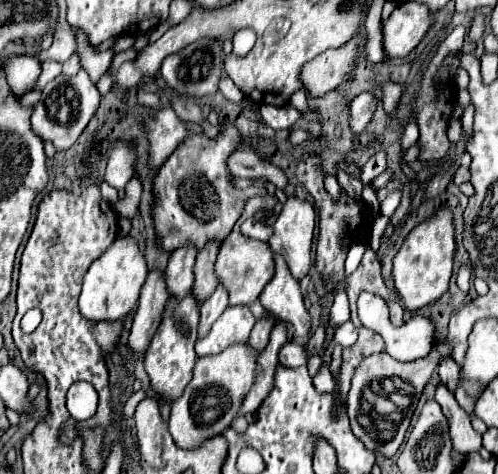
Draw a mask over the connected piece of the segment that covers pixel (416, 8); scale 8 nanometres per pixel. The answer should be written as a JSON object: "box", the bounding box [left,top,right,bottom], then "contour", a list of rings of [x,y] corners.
{"box":[382,1,432,57],"contour":[[[406,1],[396,5],[392,15],[382,23],[382,45],[386,57],[406,57],[426,35],[432,15],[426,5]]]}

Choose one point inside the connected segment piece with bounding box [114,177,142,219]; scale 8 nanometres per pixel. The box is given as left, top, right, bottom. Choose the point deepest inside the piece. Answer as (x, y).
(127, 206)

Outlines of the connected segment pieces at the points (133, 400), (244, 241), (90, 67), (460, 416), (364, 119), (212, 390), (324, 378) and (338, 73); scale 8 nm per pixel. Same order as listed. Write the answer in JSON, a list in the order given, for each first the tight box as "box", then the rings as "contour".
[{"box":[123,390,146,418],"contour":[[[139,390],[138,392],[133,393],[133,395],[127,400],[123,408],[124,418],[131,418],[135,413],[137,405],[146,397],[144,390]]]},{"box":[214,197,274,305],"contour":[[[252,197],[246,203],[244,215],[236,221],[232,233],[220,245],[220,253],[218,253],[218,259],[216,259],[216,265],[214,265],[214,273],[216,273],[218,281],[228,289],[230,305],[250,305],[250,303],[254,303],[260,297],[260,293],[266,287],[266,283],[274,277],[274,253],[272,253],[270,245],[266,241],[258,241],[258,239],[246,237],[240,231],[242,221],[246,217],[256,215],[258,211],[266,211],[268,201],[274,201],[274,197],[258,197],[258,199]]]},{"box":[76,31,114,83],"contour":[[[76,31],[76,33],[78,33],[78,47],[76,47],[76,51],[78,51],[80,57],[82,57],[82,67],[90,73],[90,79],[96,83],[96,81],[102,77],[102,73],[110,67],[110,61],[112,61],[112,57],[114,57],[114,53],[112,53],[112,51],[96,53],[96,51],[88,45],[86,35],[84,35],[82,31]]]},{"box":[436,385,482,455],"contour":[[[440,385],[436,389],[436,401],[440,403],[440,407],[448,419],[452,447],[458,453],[466,453],[466,455],[472,451],[480,451],[482,435],[478,431],[474,431],[474,427],[470,425],[470,415],[458,405],[458,401],[454,399],[454,393],[450,393],[444,385]]]},{"box":[350,91,378,135],"contour":[[[364,91],[350,101],[350,129],[354,135],[360,135],[364,131],[364,127],[368,125],[376,111],[376,105],[378,97],[370,91]]]},{"box":[170,345,258,449],"contour":[[[232,345],[216,355],[198,357],[194,365],[194,377],[186,385],[184,395],[172,403],[170,433],[184,449],[200,447],[206,439],[212,439],[234,421],[244,397],[254,385],[258,353],[250,345]]]},{"box":[314,363,336,391],"contour":[[[322,363],[320,371],[316,373],[316,377],[314,377],[314,385],[318,385],[318,389],[322,389],[322,391],[334,391],[334,389],[336,389],[334,377],[332,377],[332,373],[330,369],[328,369],[326,363]]]},{"box":[300,37,358,97],"contour":[[[358,37],[338,49],[326,49],[300,69],[300,83],[312,97],[334,91],[354,71]]]}]

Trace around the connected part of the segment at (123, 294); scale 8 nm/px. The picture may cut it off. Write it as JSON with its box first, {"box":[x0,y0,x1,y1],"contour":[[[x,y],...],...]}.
{"box":[80,237,148,321],"contour":[[[132,237],[116,239],[116,243],[98,257],[88,273],[84,275],[84,287],[80,295],[80,311],[84,317],[90,317],[92,321],[120,321],[124,319],[138,303],[140,289],[148,277],[146,259],[138,247],[138,243]]]}

